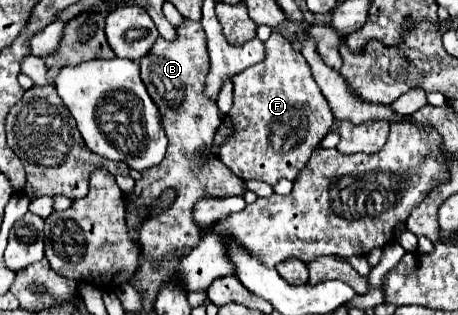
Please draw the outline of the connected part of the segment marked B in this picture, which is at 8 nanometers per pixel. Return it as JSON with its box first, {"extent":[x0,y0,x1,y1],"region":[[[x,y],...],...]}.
{"extent":[127,19,245,261],"region":[[[185,19],[181,25],[175,27],[177,37],[175,41],[159,39],[149,49],[145,57],[141,57],[141,79],[151,95],[151,99],[157,103],[163,129],[167,133],[169,145],[165,159],[141,173],[141,179],[137,181],[133,193],[127,199],[127,211],[141,209],[143,205],[151,205],[165,189],[175,189],[177,197],[171,203],[167,211],[163,211],[157,217],[149,217],[141,225],[141,247],[143,255],[149,261],[159,261],[169,255],[187,255],[201,239],[199,227],[193,223],[193,205],[201,197],[231,197],[231,195],[243,195],[245,187],[239,177],[235,177],[221,161],[219,157],[209,157],[203,165],[199,163],[197,153],[211,147],[213,135],[221,123],[217,103],[207,99],[203,95],[205,77],[209,73],[209,53],[207,53],[207,41],[201,23]]]}

